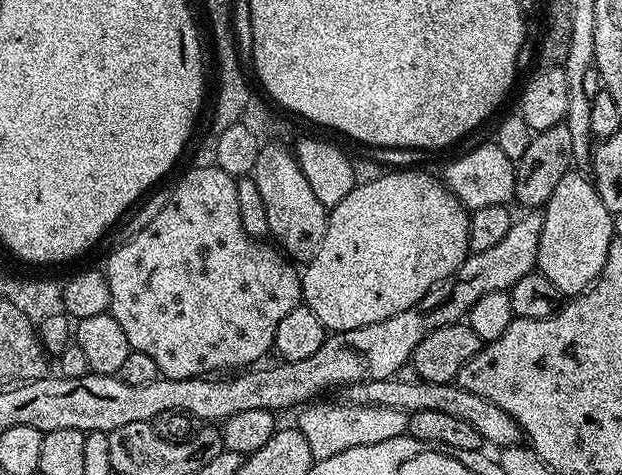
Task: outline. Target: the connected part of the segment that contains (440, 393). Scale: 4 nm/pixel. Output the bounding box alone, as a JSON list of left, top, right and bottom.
[345,378,524,450]

